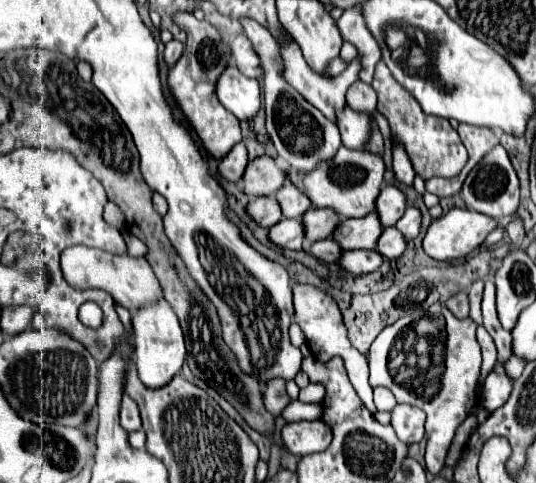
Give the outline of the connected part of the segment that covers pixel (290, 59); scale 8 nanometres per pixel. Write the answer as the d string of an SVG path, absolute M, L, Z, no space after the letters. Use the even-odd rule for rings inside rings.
M295 41L293 49L285 49L285 45L281 45L281 55L285 57L285 79L289 79L311 105L315 105L331 121L337 121L335 113L345 105L345 91L353 81L357 81L357 73L361 69L359 58L349 63L341 75L329 79L309 69Z

